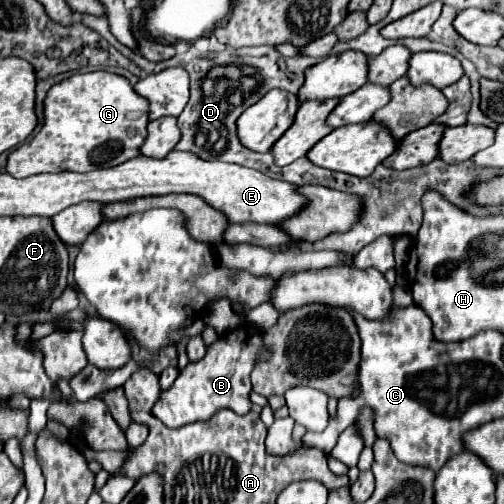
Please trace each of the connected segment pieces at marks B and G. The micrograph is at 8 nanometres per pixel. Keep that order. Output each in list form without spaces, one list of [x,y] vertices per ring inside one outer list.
[[[242,326],[226,336],[220,336],[208,348],[202,360],[192,362],[184,370],[180,370],[180,376],[174,380],[172,388],[160,394],[158,402],[152,408],[152,414],[168,428],[180,428],[198,420],[208,420],[222,408],[230,408],[238,416],[250,412],[250,372],[254,368],[256,356],[268,356],[268,352],[262,348],[262,338],[256,328]]]
[[[110,72],[74,74],[48,90],[44,100],[44,126],[32,140],[24,142],[14,152],[10,152],[6,172],[14,178],[26,178],[42,172],[62,172],[62,170],[92,172],[98,168],[118,166],[138,156],[138,148],[148,136],[146,126],[148,126],[148,100],[136,96],[134,88],[126,78]]]

